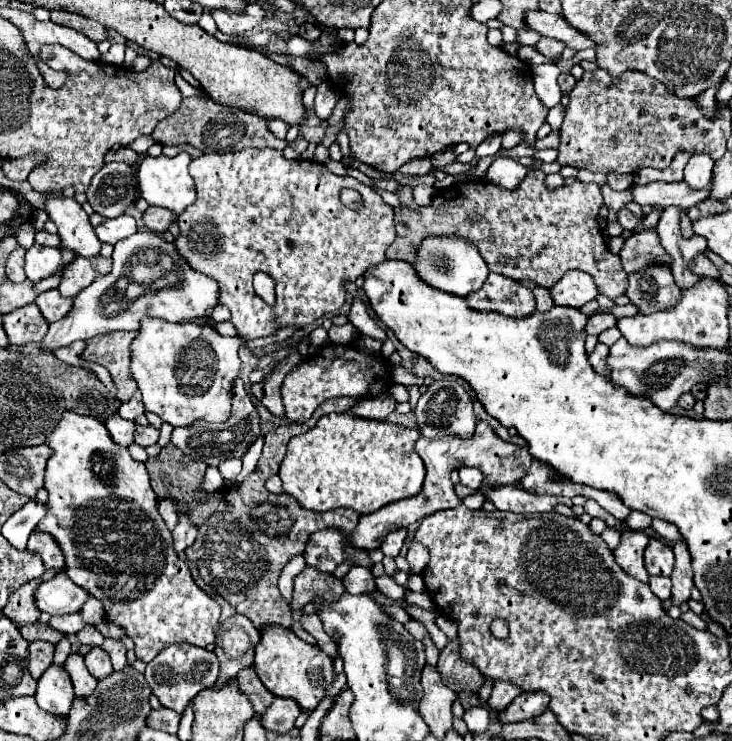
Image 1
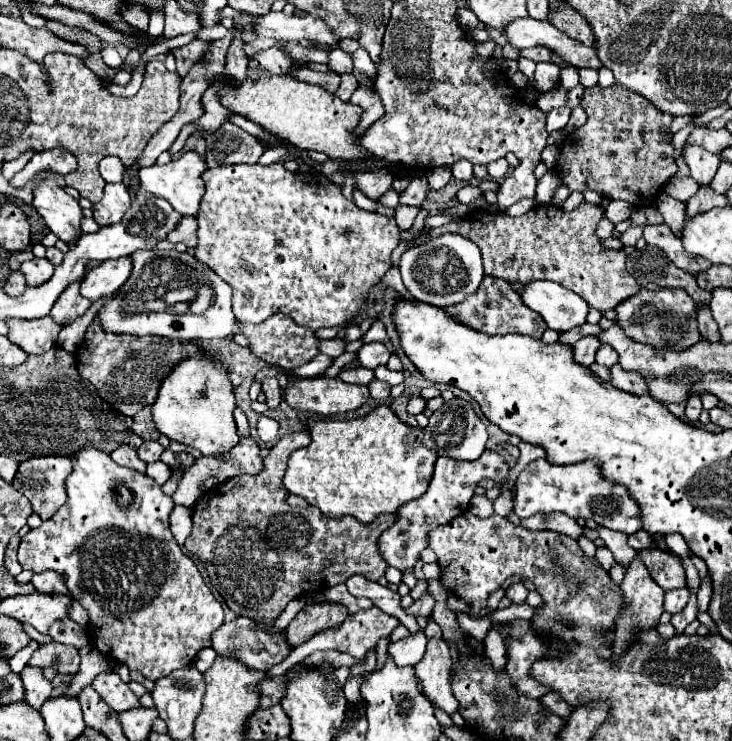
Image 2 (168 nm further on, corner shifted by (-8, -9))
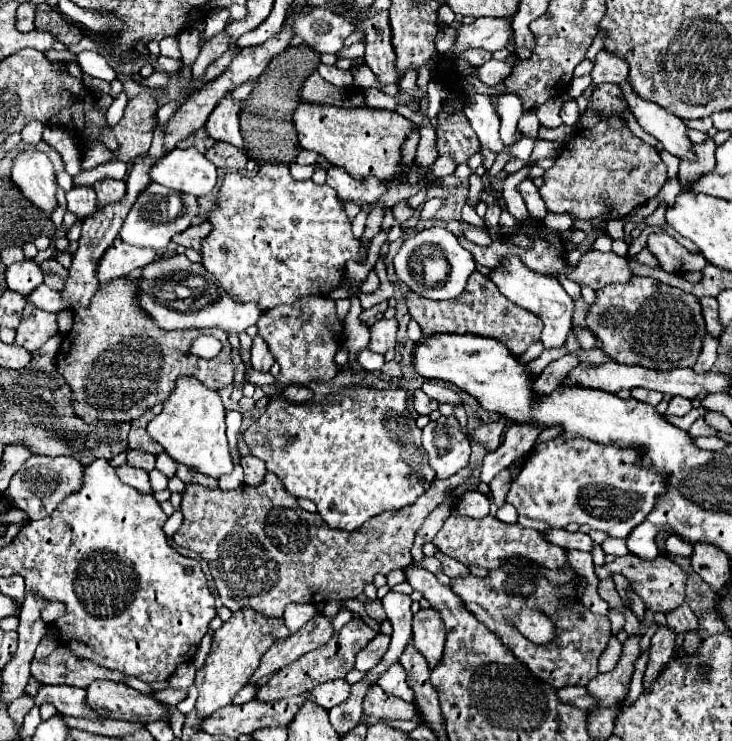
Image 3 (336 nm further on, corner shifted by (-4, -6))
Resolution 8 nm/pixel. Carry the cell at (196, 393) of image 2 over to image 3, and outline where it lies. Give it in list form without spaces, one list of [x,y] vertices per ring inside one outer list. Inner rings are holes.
[[[179,377],[175,389],[163,401],[163,411],[147,425],[147,433],[179,463],[195,467],[199,473],[221,477],[233,471],[229,443],[225,437],[225,407],[217,391],[205,387],[195,377]]]

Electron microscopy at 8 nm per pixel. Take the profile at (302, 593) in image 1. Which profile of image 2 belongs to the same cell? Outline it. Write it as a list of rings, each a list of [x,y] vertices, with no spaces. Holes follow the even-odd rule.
[[[313,604],[305,606],[293,622],[287,626],[287,646],[293,650],[295,646],[301,646],[307,642],[307,638],[315,636],[319,630],[327,630],[331,626],[339,626],[347,618],[347,608],[341,604]]]

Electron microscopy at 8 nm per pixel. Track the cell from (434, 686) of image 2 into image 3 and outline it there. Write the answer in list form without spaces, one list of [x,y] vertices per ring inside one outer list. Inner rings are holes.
[[[435,609],[419,611],[417,615],[413,615],[413,645],[427,659],[429,669],[435,669],[445,645],[441,615]]]

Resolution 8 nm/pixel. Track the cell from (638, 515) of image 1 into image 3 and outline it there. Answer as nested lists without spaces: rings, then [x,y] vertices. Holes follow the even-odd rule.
[[[607,537],[607,539],[601,543],[601,547],[603,547],[603,551],[605,551],[607,555],[611,555],[611,557],[623,557],[623,555],[629,553],[625,539]]]

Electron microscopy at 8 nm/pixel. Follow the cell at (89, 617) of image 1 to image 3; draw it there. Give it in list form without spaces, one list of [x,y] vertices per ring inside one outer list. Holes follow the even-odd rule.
[[[49,603],[43,611],[41,611],[41,617],[43,617],[43,621],[45,623],[53,623],[53,621],[57,621],[61,615],[65,613],[65,603]]]

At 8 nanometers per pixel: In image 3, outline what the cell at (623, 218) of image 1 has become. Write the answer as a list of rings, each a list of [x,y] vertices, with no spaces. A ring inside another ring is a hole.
[[[651,233],[647,239],[647,247],[659,259],[663,271],[671,273],[687,273],[687,271],[703,271],[707,259],[701,253],[687,251],[675,237],[667,233]]]

